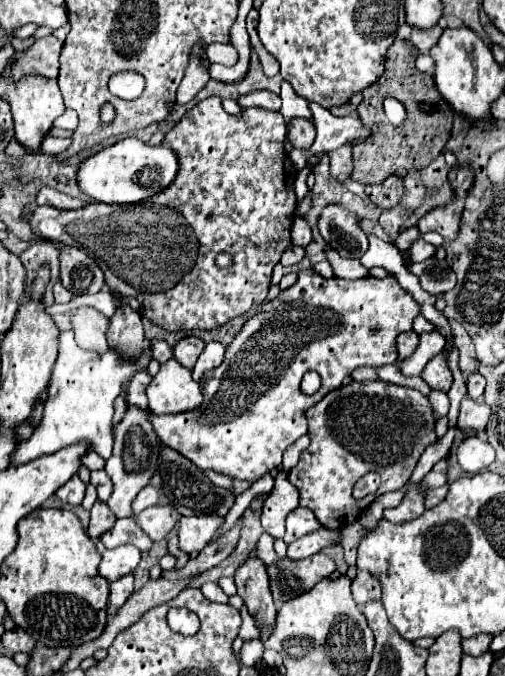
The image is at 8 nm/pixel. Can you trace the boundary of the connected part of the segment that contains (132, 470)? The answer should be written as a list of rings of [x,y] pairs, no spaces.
[[[141,369],[139,373],[135,373],[135,377],[129,381],[127,385],[127,413],[121,419],[121,423],[117,423],[113,427],[113,437],[115,437],[115,447],[113,447],[113,455],[107,459],[105,463],[105,471],[113,481],[113,493],[107,501],[107,505],[111,507],[111,511],[117,517],[131,517],[131,501],[135,499],[135,495],[149,483],[155,465],[151,463],[151,451],[159,451],[159,437],[155,435],[149,419],[147,419],[147,395],[145,389],[151,383],[151,375],[147,373],[147,369]]]

